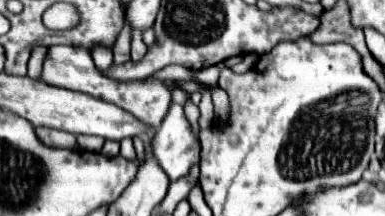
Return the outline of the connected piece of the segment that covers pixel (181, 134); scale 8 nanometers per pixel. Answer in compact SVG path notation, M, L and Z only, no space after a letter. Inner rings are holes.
M171 102L157 136L149 142L149 152L169 180L185 176L189 168L199 162L199 142L189 128L181 104Z

